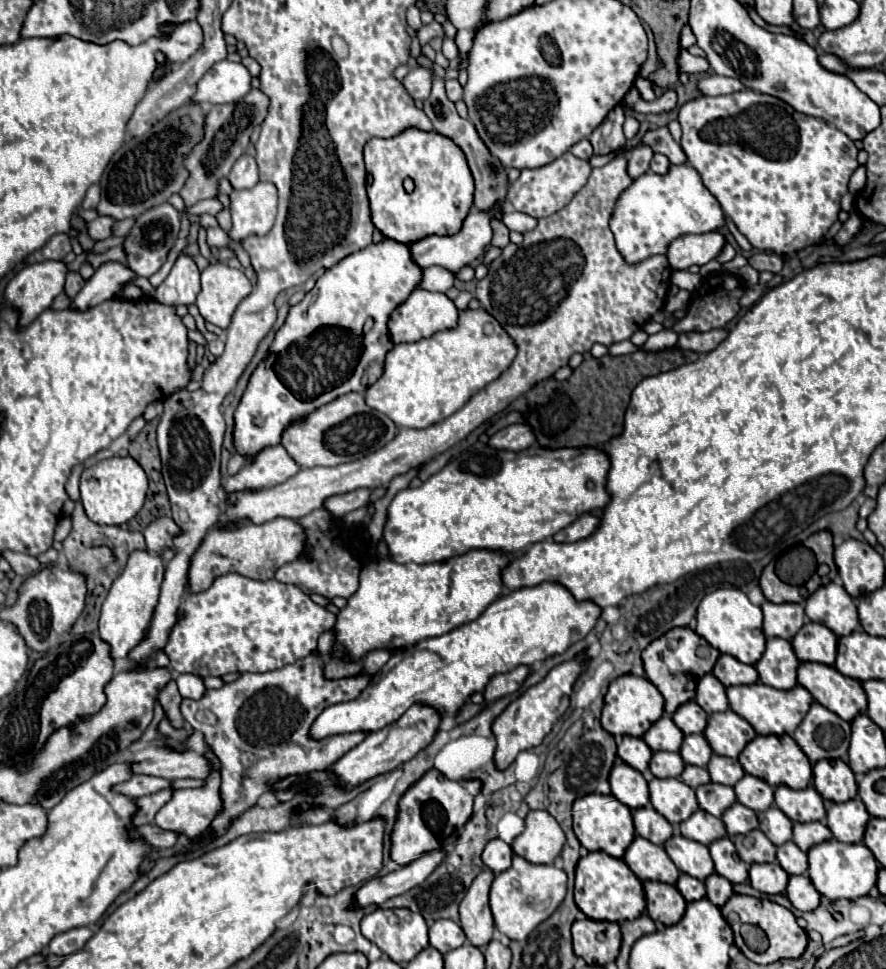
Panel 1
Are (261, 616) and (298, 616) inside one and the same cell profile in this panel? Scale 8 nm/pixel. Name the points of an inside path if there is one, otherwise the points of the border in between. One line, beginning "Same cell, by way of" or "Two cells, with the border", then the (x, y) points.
Same cell, by way of (277, 618)

